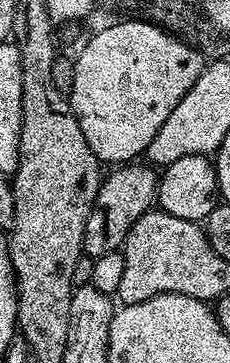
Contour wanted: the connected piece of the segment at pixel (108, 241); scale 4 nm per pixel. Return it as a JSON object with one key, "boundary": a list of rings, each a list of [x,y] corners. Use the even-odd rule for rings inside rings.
{"boundary":[[[123,164],[111,175],[104,177],[99,184],[95,203],[91,205],[89,220],[85,224],[83,253],[88,258],[97,259],[106,254],[114,254],[122,247],[127,233],[137,224],[142,214],[146,214],[157,202],[159,180],[156,171],[150,165]]]}

